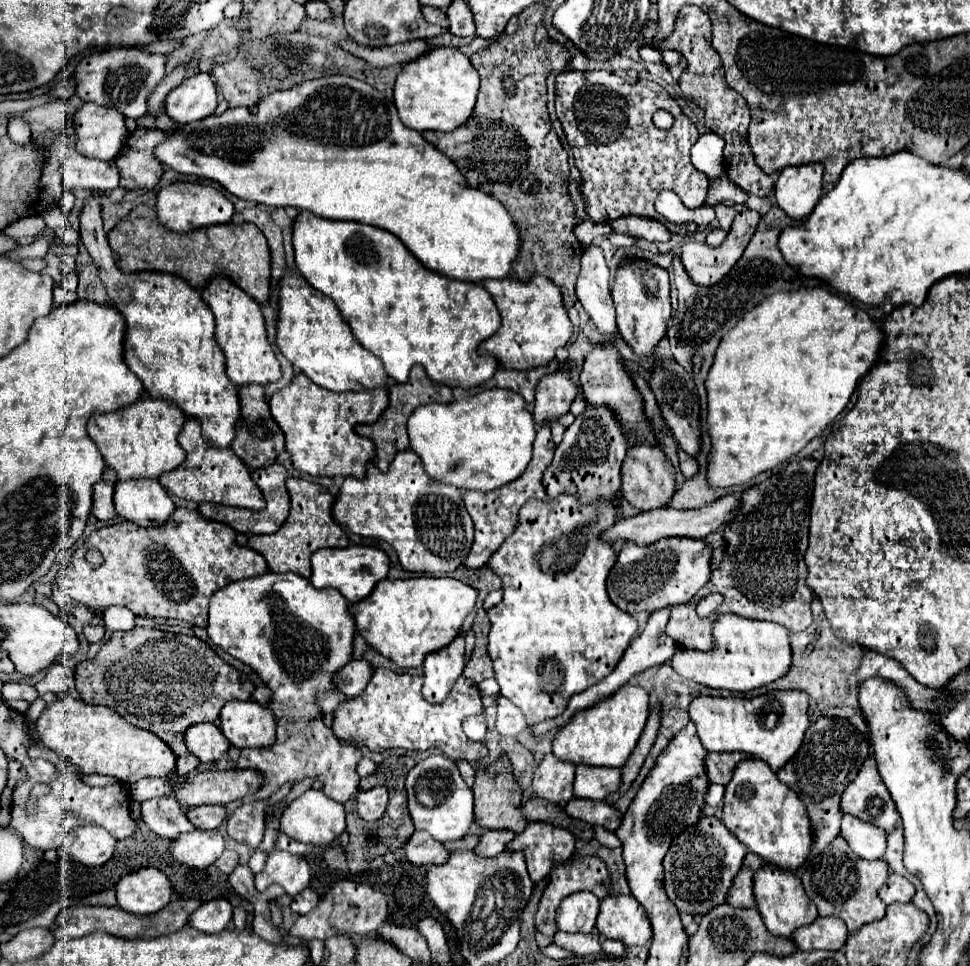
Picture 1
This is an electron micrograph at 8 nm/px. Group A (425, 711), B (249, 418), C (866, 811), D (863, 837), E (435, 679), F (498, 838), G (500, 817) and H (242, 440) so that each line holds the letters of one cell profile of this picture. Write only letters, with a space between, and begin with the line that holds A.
A
B H
C
D
E
F
G

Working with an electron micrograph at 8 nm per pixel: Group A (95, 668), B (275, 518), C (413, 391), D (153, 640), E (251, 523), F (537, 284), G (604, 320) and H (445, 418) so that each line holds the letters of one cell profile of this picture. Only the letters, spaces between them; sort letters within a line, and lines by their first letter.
A D
B E
C
F
G
H

